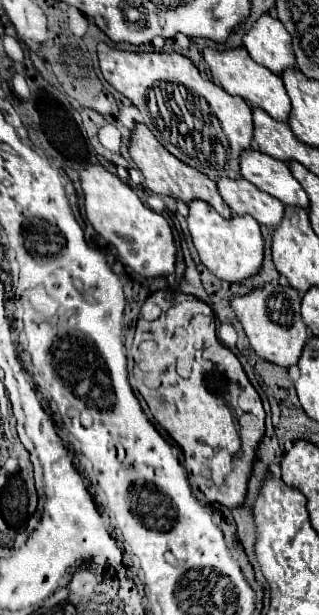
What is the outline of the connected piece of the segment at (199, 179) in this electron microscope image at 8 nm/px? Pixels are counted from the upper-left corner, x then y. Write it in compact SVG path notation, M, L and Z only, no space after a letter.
M136 125L136 129L132 131L132 139L130 139L130 157L134 159L136 167L142 171L144 179L146 179L146 189L150 189L156 195L168 195L174 197L178 201L190 203L194 199L202 199L206 203L210 203L224 219L232 217L230 207L224 203L224 199L218 193L218 187L212 179L208 179L204 173L200 173L198 169L182 163L180 159L176 159L170 151L164 149L164 145L160 145L160 141L156 141L156 137L152 135L152 131L146 125Z

